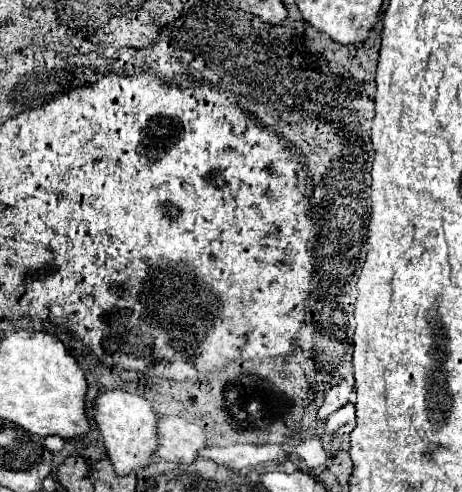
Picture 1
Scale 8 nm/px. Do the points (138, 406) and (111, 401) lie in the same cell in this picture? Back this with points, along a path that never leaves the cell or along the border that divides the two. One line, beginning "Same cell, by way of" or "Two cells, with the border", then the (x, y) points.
Same cell, by way of (137, 407)

